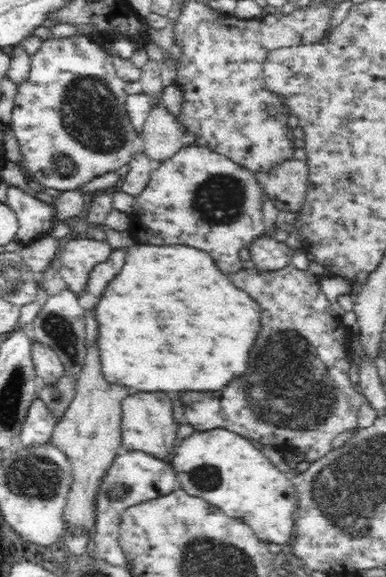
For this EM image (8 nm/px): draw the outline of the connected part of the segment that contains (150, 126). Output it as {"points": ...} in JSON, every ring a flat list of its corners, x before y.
{"points":[[160,95,157,102,150,102,151,107,142,129,144,153,152,160,162,162,184,146,183,134,176,116,165,107]]}

